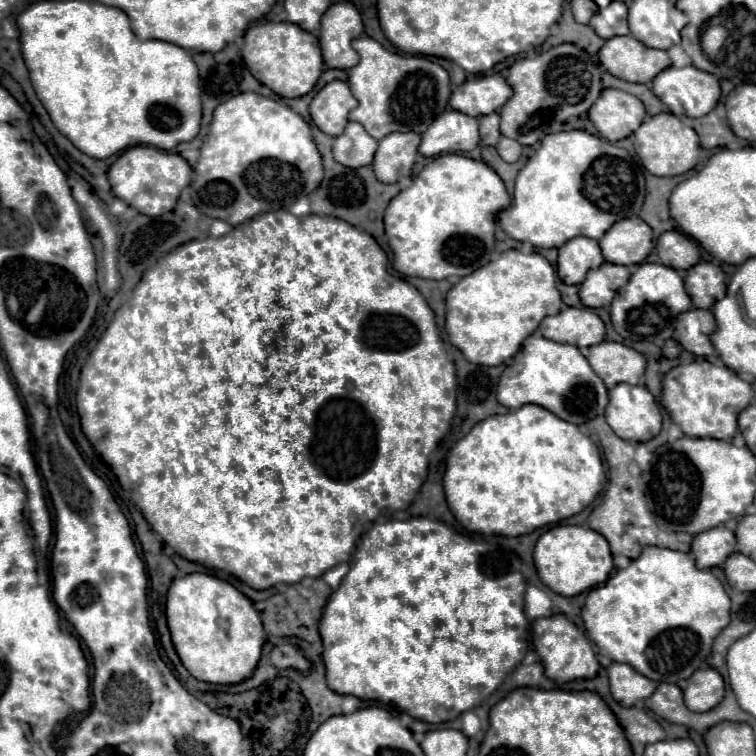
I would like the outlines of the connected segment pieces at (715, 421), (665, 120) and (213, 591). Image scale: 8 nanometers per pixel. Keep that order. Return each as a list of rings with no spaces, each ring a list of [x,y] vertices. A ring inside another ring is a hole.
[[[696,358],[690,364],[680,364],[668,370],[662,380],[662,406],[672,416],[672,422],[678,422],[686,436],[732,440],[738,430],[736,416],[752,402],[752,398],[752,386],[738,378],[734,370],[710,364],[704,358]]]
[[[656,114],[644,120],[644,124],[634,132],[634,150],[642,160],[644,168],[654,176],[678,176],[692,170],[698,162],[700,138],[698,134],[680,122],[674,114]]]
[[[208,574],[174,578],[166,596],[166,620],[180,662],[194,678],[236,684],[254,672],[264,644],[262,620],[254,604],[226,580]]]

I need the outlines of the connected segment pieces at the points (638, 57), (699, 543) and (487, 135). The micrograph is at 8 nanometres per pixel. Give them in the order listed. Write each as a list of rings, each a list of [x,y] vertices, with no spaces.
[[[614,36],[606,40],[598,56],[600,64],[612,76],[638,84],[648,84],[656,72],[672,64],[666,50],[648,48],[632,36]]]
[[[716,526],[706,532],[700,532],[692,540],[692,554],[696,558],[696,566],[712,568],[724,564],[724,560],[736,550],[736,538],[726,526]]]
[[[498,114],[480,116],[480,118],[478,118],[478,124],[480,124],[482,144],[486,144],[486,146],[496,146],[498,140],[500,140],[500,130],[498,130],[500,116],[498,116]]]

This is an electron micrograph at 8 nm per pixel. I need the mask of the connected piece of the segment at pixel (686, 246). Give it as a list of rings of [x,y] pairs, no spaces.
[[[678,230],[664,232],[658,238],[656,254],[664,266],[670,266],[674,270],[688,270],[700,260],[700,252],[696,244]]]

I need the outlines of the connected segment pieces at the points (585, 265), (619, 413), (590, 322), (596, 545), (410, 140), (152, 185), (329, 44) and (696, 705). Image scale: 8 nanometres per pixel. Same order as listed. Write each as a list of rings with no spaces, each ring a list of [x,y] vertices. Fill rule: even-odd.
[[[586,236],[572,238],[558,250],[558,278],[564,284],[582,284],[586,272],[602,262],[604,256],[596,240]]]
[[[618,384],[608,390],[606,422],[622,440],[646,442],[658,436],[662,416],[648,388]]]
[[[564,308],[556,316],[546,316],[540,324],[544,338],[588,348],[604,340],[604,322],[590,308]]]
[[[554,526],[542,534],[534,548],[534,564],[540,580],[560,596],[578,596],[584,590],[604,584],[614,568],[606,538],[582,526]]]
[[[394,132],[378,142],[378,150],[372,160],[376,178],[384,184],[394,184],[402,176],[410,176],[410,168],[416,160],[416,148],[420,146],[420,134]]]
[[[132,146],[108,168],[112,192],[146,216],[162,216],[174,210],[180,192],[190,184],[190,176],[192,168],[180,154],[160,152],[152,146]]]
[[[338,2],[322,16],[318,40],[325,66],[348,70],[358,64],[352,40],[364,32],[358,8],[352,2]]]
[[[714,668],[696,670],[684,688],[684,704],[692,712],[712,710],[724,696],[724,680]]]

